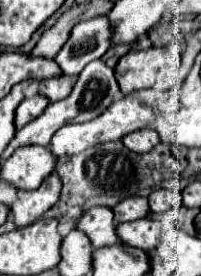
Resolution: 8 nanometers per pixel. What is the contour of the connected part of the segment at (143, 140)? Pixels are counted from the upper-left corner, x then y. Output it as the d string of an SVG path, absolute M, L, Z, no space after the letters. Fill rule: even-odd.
M140 129L140 131L128 133L122 141L134 153L148 153L152 147L156 147L160 143L160 137L154 129Z

